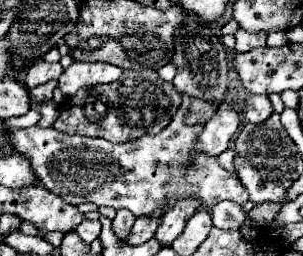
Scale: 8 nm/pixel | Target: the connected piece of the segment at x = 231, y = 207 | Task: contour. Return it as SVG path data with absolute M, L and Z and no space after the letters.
M221 201L221 203L213 205L211 215L213 215L213 225L219 229L225 229L225 231L239 229L247 219L247 213L243 211L243 207L233 201Z

